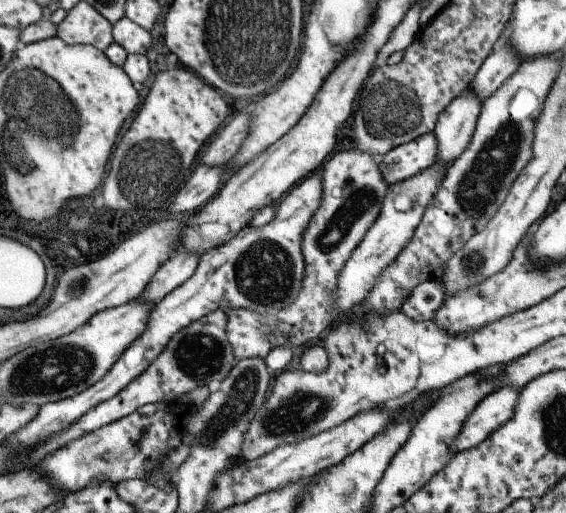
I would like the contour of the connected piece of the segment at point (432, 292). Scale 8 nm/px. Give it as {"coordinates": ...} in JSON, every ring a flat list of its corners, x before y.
{"coordinates":[[441,277,420,281,400,303,400,310,416,322,431,320,434,311,444,300,444,291]]}

